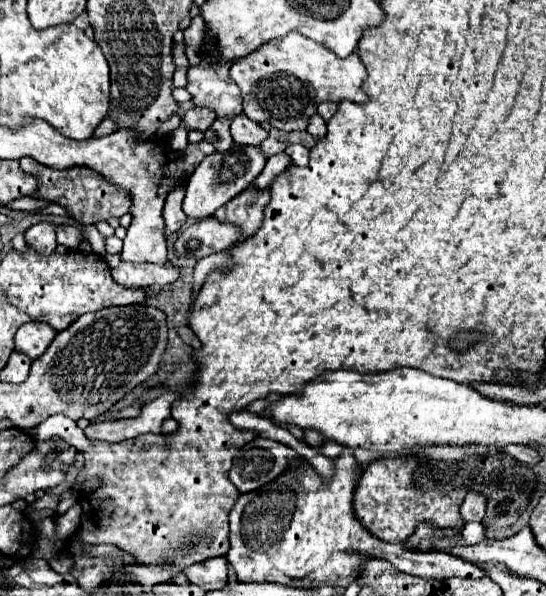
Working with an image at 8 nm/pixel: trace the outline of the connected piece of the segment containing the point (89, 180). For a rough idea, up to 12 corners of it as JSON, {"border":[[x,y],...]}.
{"border":[[29,157],[39,179],[31,197],[61,205],[83,225],[121,217],[123,189],[87,167],[45,167]]}

